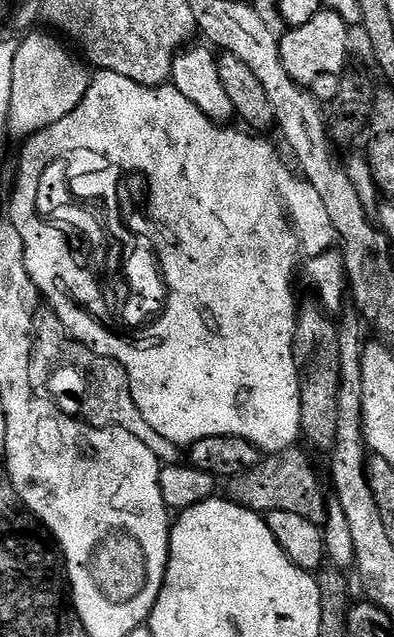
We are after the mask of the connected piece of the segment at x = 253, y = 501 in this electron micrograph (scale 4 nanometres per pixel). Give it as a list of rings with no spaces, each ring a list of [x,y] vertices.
[[[296,446],[268,455],[260,459],[259,464],[253,466],[253,470],[245,470],[245,474],[230,477],[226,481],[226,495],[234,504],[251,512],[266,514],[273,510],[289,510],[289,514],[301,514],[301,518],[309,518],[309,522],[326,525],[329,492],[325,484],[323,489],[310,458],[301,448]]]

